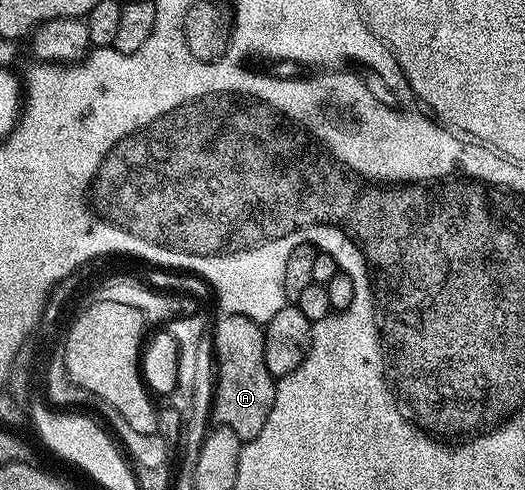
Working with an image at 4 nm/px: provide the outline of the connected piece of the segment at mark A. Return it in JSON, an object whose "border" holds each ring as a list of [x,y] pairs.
{"border":[[[219,314],[218,324],[213,324],[213,362],[216,364],[216,380],[214,383],[212,419],[215,424],[232,429],[236,437],[249,441],[264,429],[264,421],[274,408],[276,397],[276,380],[268,373],[268,365],[264,365],[264,330],[256,321],[243,315]]]}

